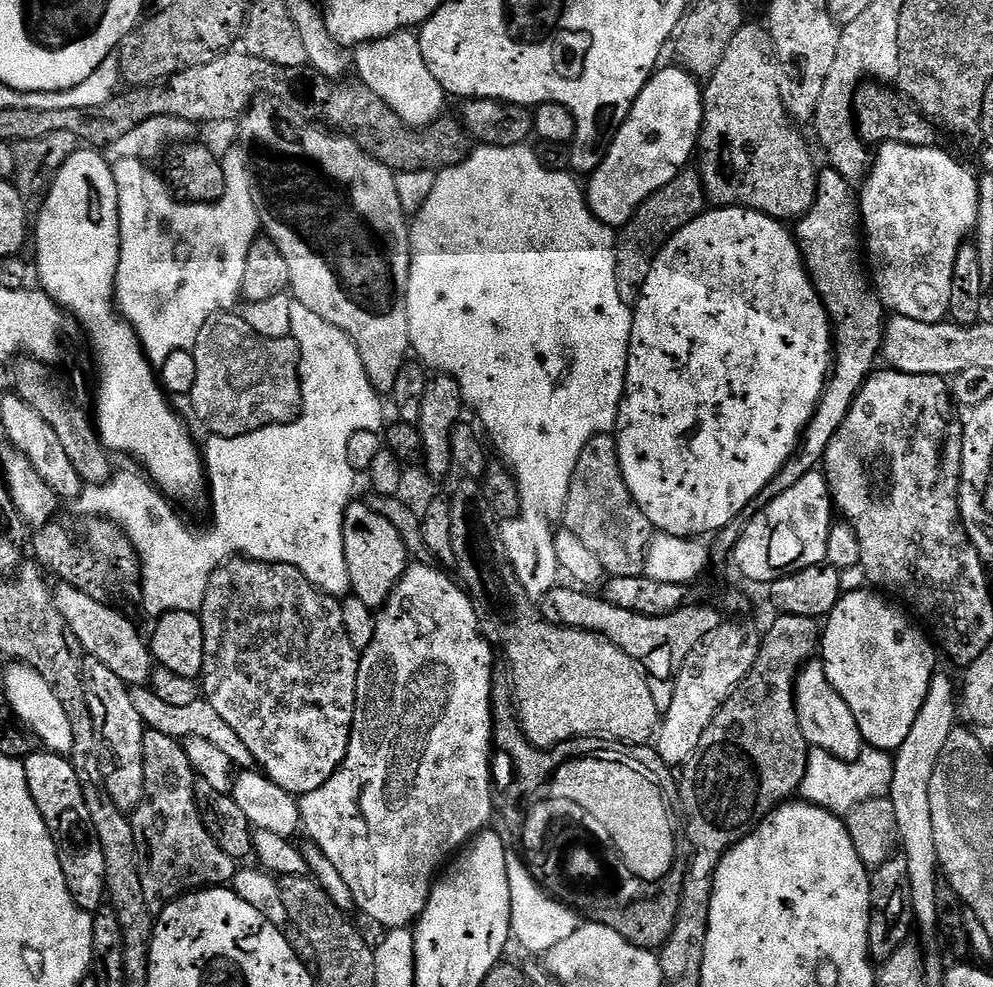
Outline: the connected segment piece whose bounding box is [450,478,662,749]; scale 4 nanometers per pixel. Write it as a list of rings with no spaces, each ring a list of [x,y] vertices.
[[[464,478],[461,481],[460,489],[454,494],[451,493],[450,496],[452,502],[452,541],[454,542],[454,554],[456,555],[455,567],[457,569],[460,568],[461,577],[459,576],[459,579],[472,597],[472,604],[476,608],[476,617],[480,623],[481,632],[483,632],[484,637],[486,637],[493,649],[500,651],[501,648],[504,651],[504,660],[508,663],[509,674],[507,673],[507,675],[510,677],[512,695],[516,701],[516,713],[520,716],[520,725],[526,734],[526,738],[535,747],[543,749],[551,749],[555,744],[561,744],[568,739],[578,739],[580,736],[600,736],[604,737],[605,740],[613,740],[621,744],[647,745],[657,735],[662,714],[654,702],[654,694],[648,685],[649,677],[643,667],[637,660],[630,658],[630,654],[626,654],[621,648],[614,646],[614,642],[610,642],[606,637],[600,636],[596,632],[587,632],[585,628],[566,628],[563,624],[551,624],[541,614],[539,607],[534,603],[533,597],[525,594],[522,582],[518,582],[518,578],[514,574],[512,564],[509,562],[503,547],[493,537],[492,541],[484,533],[484,524],[480,521],[480,508],[476,505],[476,496],[478,500],[477,481],[472,478]]]

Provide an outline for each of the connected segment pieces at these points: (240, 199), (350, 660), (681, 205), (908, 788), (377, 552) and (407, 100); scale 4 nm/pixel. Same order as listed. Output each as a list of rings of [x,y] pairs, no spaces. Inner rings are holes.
[[[233,150],[222,160],[224,196],[214,204],[181,202],[170,194],[167,187],[155,188],[151,184],[152,172],[148,169],[151,167],[145,161],[124,160],[113,167],[120,211],[120,261],[115,301],[120,315],[138,334],[140,344],[153,366],[164,364],[170,354],[195,348],[202,326],[214,313],[231,312],[237,307],[236,303],[241,303],[246,254],[250,254],[250,246],[262,225],[256,213],[258,200],[254,195],[254,176],[246,167],[246,160],[244,164],[238,153]]]
[[[233,558],[226,564],[221,564],[214,570],[208,583],[204,605],[198,613],[202,630],[205,634],[205,658],[202,675],[202,696],[214,710],[246,742],[246,750],[255,758],[257,765],[273,784],[282,786],[282,790],[291,792],[299,798],[318,790],[340,768],[340,763],[346,758],[350,746],[350,734],[354,722],[354,706],[358,690],[358,666],[360,657],[358,650],[350,642],[346,634],[346,622],[342,622],[343,603],[337,597],[321,592],[298,570],[289,564],[271,564],[261,560]]]
[[[692,166],[681,170],[673,180],[666,182],[666,186],[662,186],[662,190],[650,194],[650,198],[642,202],[639,210],[619,229],[616,241],[616,281],[618,298],[622,298],[622,302],[629,306],[635,305],[646,278],[650,278],[650,270],[654,266],[656,256],[664,248],[665,242],[674,234],[678,234],[682,226],[698,218],[705,208],[704,183],[699,171]]]
[[[937,674],[932,677],[930,682],[930,690],[926,694],[926,702],[922,702],[922,710],[918,710],[918,718],[914,718],[914,726],[910,726],[910,734],[906,734],[906,742],[902,742],[902,746],[897,748],[894,753],[892,762],[892,785],[888,791],[888,799],[894,802],[894,814],[898,814],[898,844],[902,849],[902,854],[906,858],[906,866],[910,870],[910,894],[912,899],[910,901],[911,915],[916,915],[916,924],[928,936],[936,936],[940,923],[938,922],[938,894],[936,893],[936,879],[942,875],[940,866],[940,859],[938,858],[938,850],[934,846],[934,818],[930,814],[930,778],[934,778],[934,766],[938,766],[938,758],[942,754],[942,746],[946,746],[946,738],[950,738],[954,725],[957,723],[956,712],[958,716],[958,688],[952,685],[952,680],[943,674]]]
[[[353,502],[344,515],[344,553],[346,570],[350,578],[351,595],[357,596],[373,610],[383,608],[390,594],[398,586],[402,574],[408,569],[410,555],[402,535],[388,522],[379,507]]]
[[[405,30],[381,40],[372,40],[359,45],[355,52],[354,72],[356,68],[359,83],[374,90],[374,94],[378,94],[378,98],[382,98],[382,102],[386,102],[386,106],[390,106],[390,110],[394,110],[408,127],[426,128],[441,119],[446,93],[438,78],[430,74],[430,66],[426,66],[426,58],[422,58],[415,31]]]

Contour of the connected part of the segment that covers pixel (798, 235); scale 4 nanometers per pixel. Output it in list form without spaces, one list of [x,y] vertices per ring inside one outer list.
[[[830,166],[825,167],[825,172],[823,169],[819,173],[816,182],[814,206],[810,206],[808,213],[795,221],[794,235],[800,246],[800,253],[804,255],[804,266],[808,269],[808,277],[812,279],[812,285],[815,286],[816,293],[820,295],[824,309],[828,311],[828,319],[834,333],[834,363],[830,369],[828,387],[825,388],[820,405],[816,407],[815,414],[812,415],[807,428],[804,429],[802,443],[797,447],[793,456],[784,463],[779,474],[753,498],[751,505],[745,508],[743,513],[737,516],[732,523],[720,529],[715,537],[716,544],[714,540],[715,551],[717,548],[720,552],[731,553],[735,549],[736,543],[739,542],[740,535],[744,533],[744,527],[748,525],[748,521],[755,518],[757,512],[770,506],[770,502],[774,502],[774,498],[786,494],[786,490],[790,490],[790,486],[794,486],[794,482],[798,482],[798,478],[802,478],[808,472],[817,471],[821,467],[826,450],[830,446],[830,438],[834,438],[834,434],[838,434],[842,422],[846,422],[846,414],[850,414],[850,410],[854,406],[854,398],[858,398],[862,386],[877,367],[876,356],[878,360],[884,346],[886,309],[883,302],[880,301],[880,295],[876,293],[874,281],[866,267],[866,256],[862,251],[860,198],[853,181],[842,178],[842,174],[838,174],[838,170],[834,170]]]

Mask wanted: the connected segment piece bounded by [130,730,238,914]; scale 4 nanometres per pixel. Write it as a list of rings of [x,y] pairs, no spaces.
[[[151,730],[144,733],[144,801],[131,813],[130,819],[136,843],[136,861],[138,874],[142,878],[142,894],[146,894],[148,908],[153,914],[159,914],[167,904],[179,896],[195,892],[202,888],[218,888],[231,885],[238,871],[237,861],[222,854],[222,846],[210,838],[210,830],[200,817],[196,805],[197,774],[186,758],[183,743],[177,737]]]

